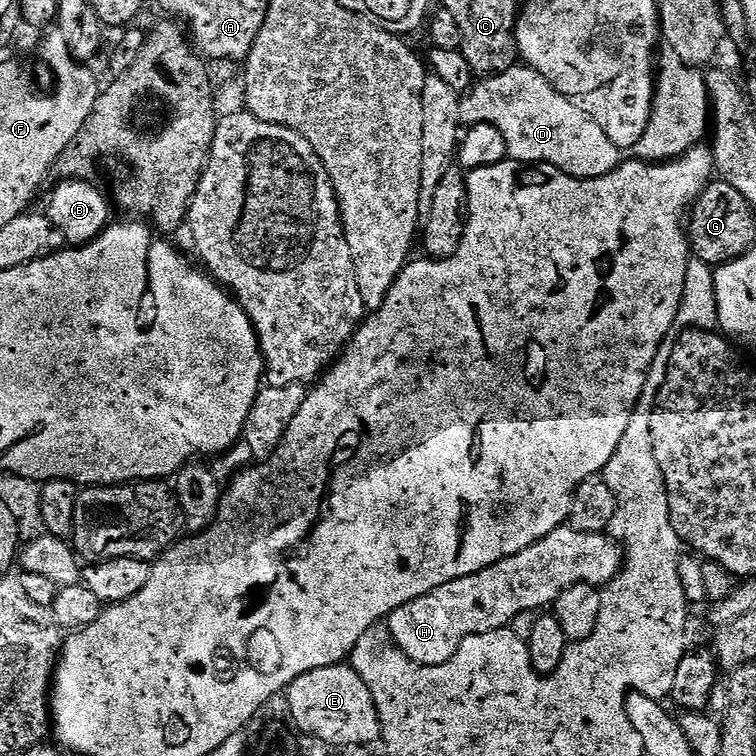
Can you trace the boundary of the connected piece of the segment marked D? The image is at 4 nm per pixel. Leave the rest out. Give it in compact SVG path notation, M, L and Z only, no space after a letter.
M517 66L497 76L481 79L461 99L460 118L468 126L489 123L490 126L497 127L506 140L508 156L521 164L549 164L579 180L610 174L619 164L624 163L625 153L620 153L619 146L608 137L607 130L594 117L587 116L576 104L579 103L575 99L562 95L533 68Z

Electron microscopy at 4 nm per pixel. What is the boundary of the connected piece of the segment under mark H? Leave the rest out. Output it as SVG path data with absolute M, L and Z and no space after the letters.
M570 526L556 528L546 538L526 546L518 554L499 560L489 568L478 570L469 576L446 582L432 592L422 594L402 606L398 606L386 618L387 635L391 643L403 649L414 662L419 664L445 664L462 646L462 642L471 636L493 632L499 628L507 628L519 618L523 612L535 613L547 606L555 605L558 597L575 584L603 586L619 574L622 567L622 548L617 541L599 532L579 532Z

